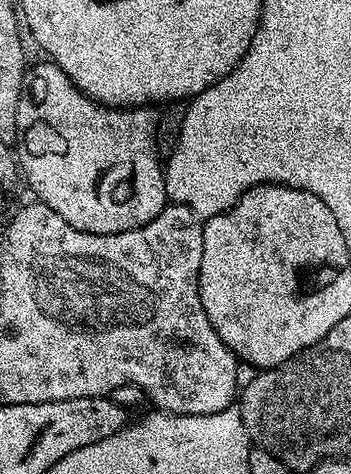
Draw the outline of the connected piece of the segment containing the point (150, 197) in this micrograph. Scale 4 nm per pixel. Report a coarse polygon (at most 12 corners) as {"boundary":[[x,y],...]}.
{"boundary":[[27,69],[18,168],[74,230],[169,203],[148,106]]}

